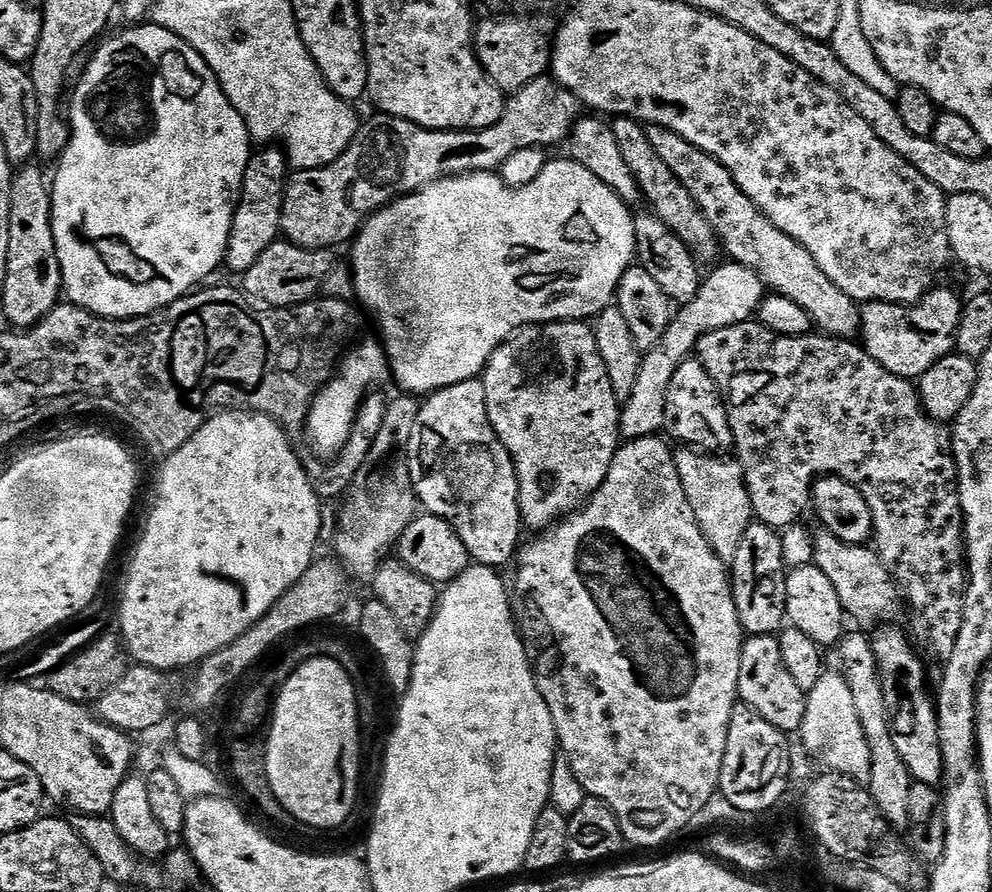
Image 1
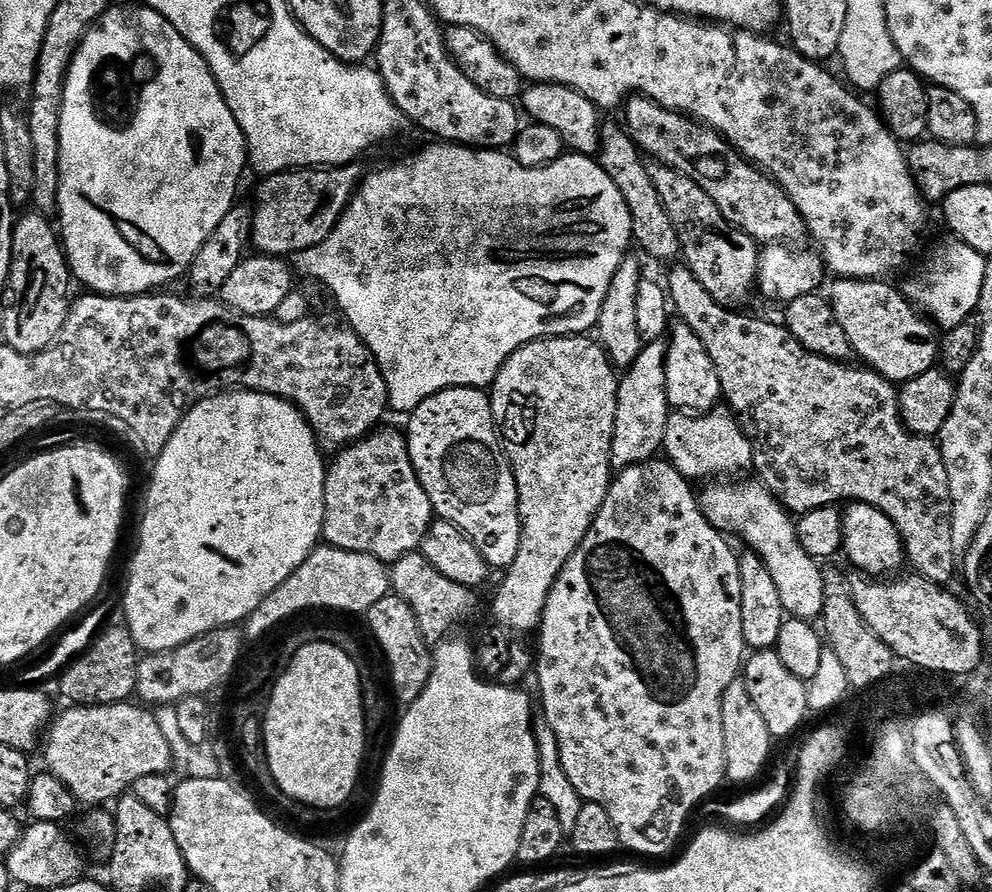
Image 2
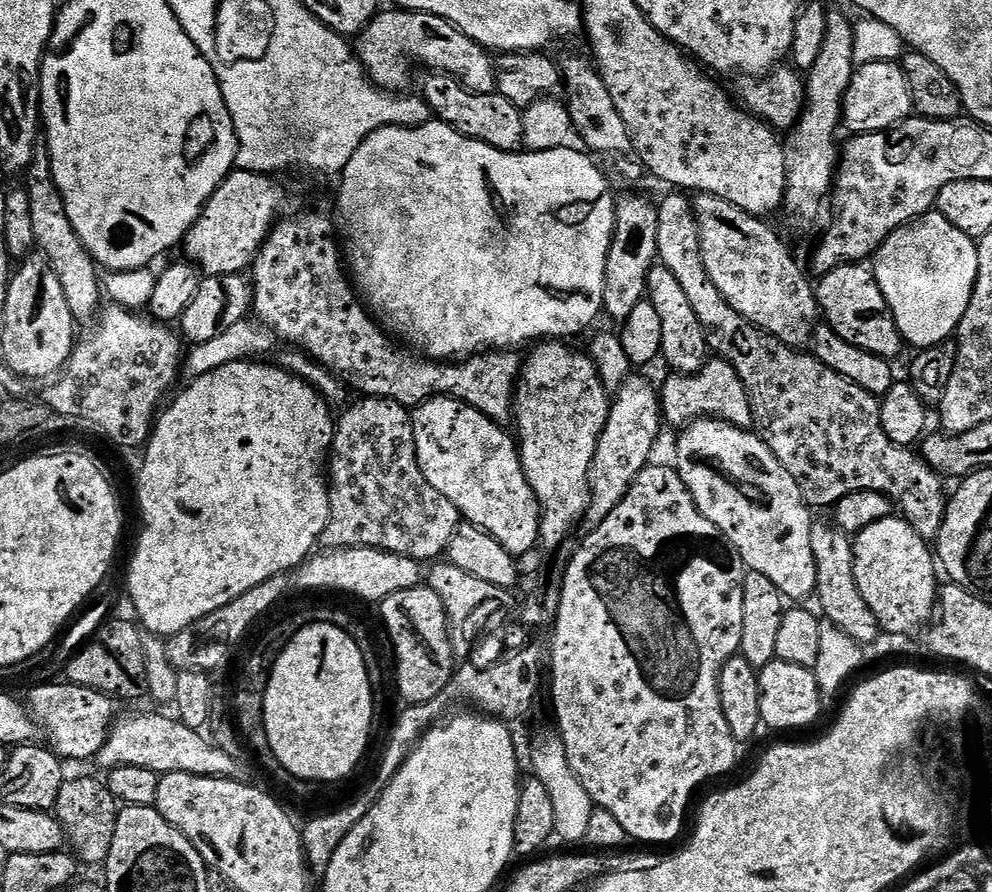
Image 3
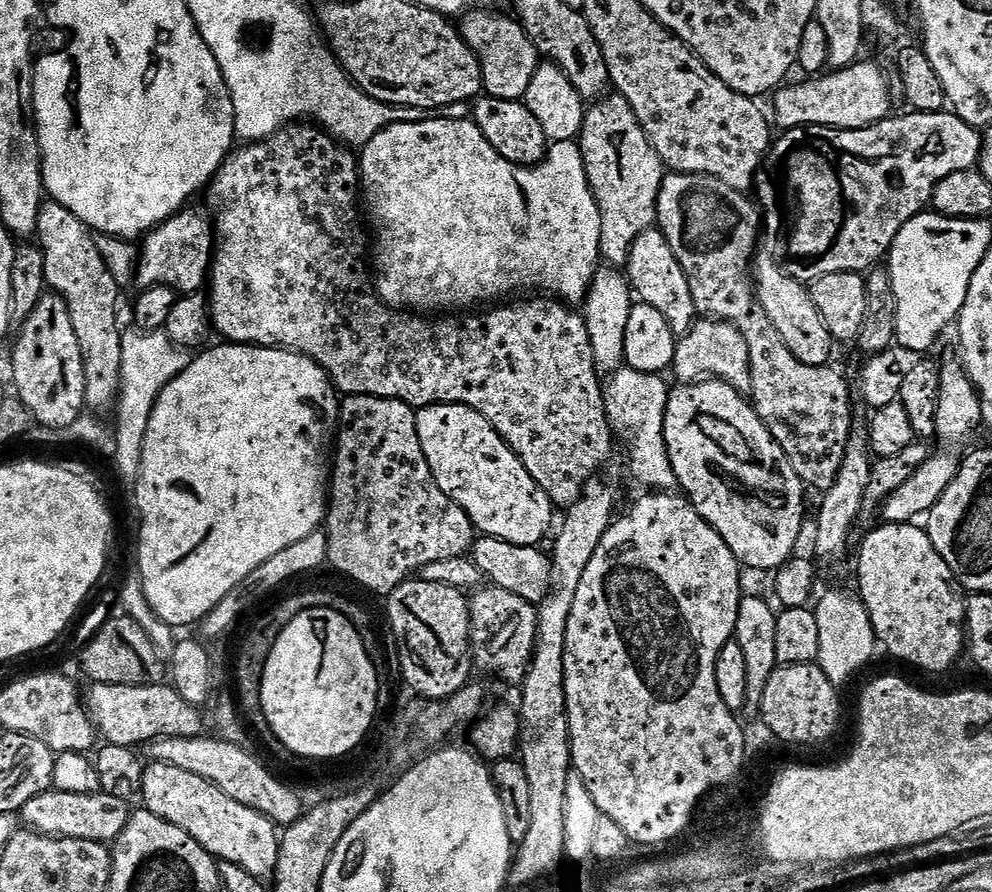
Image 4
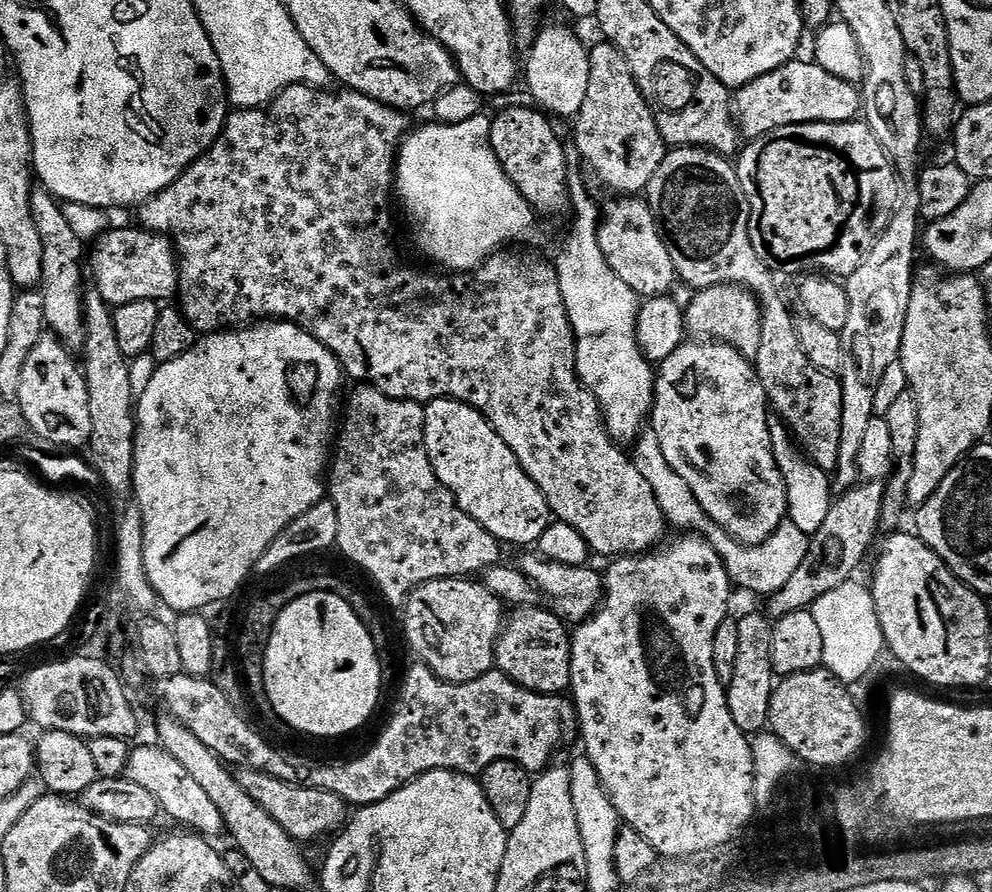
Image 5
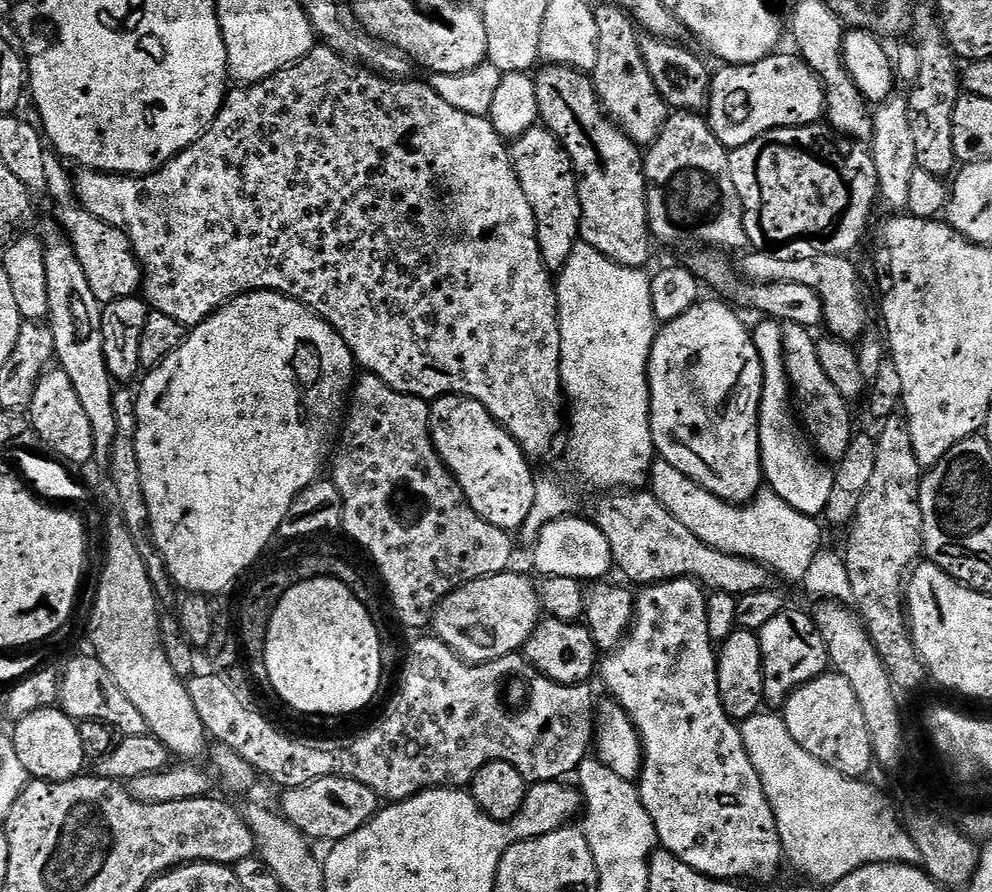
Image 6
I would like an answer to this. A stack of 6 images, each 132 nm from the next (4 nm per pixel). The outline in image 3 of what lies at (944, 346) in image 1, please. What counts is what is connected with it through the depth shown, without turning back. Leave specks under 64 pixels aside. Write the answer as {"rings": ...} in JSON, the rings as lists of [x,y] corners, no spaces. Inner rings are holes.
{"rings":[[[863,263],[843,264],[834,270],[823,273],[815,285],[816,301],[820,304],[823,319],[850,346],[858,346],[858,350],[866,350],[886,361],[895,361],[900,348],[905,347],[898,326],[894,322],[894,314],[882,294],[876,281],[876,273]]]}

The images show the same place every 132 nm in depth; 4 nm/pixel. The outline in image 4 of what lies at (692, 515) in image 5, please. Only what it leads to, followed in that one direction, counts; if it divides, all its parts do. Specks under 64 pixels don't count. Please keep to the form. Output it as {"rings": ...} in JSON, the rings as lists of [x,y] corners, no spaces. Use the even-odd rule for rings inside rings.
{"rings":[[[621,366],[607,377],[604,389],[604,405],[608,422],[617,437],[624,439],[628,446],[628,464],[632,467],[632,476],[640,484],[645,484],[645,489],[658,492],[671,492],[677,487],[678,481],[674,474],[674,466],[670,466],[670,454],[666,450],[666,434],[664,433],[664,415],[668,405],[670,384],[664,381],[663,375],[655,372],[643,372],[627,366]]]}

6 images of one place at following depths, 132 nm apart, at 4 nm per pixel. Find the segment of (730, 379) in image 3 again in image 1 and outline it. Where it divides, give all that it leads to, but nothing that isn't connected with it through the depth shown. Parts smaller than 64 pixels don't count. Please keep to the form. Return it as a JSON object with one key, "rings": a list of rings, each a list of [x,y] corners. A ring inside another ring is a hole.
{"rings":[[[680,450],[675,453],[678,478],[682,478],[682,490],[686,490],[686,502],[694,510],[694,518],[699,524],[706,542],[714,554],[725,562],[731,562],[738,554],[738,542],[742,534],[754,522],[750,494],[746,490],[744,471],[735,458],[717,458],[695,450]]]}

